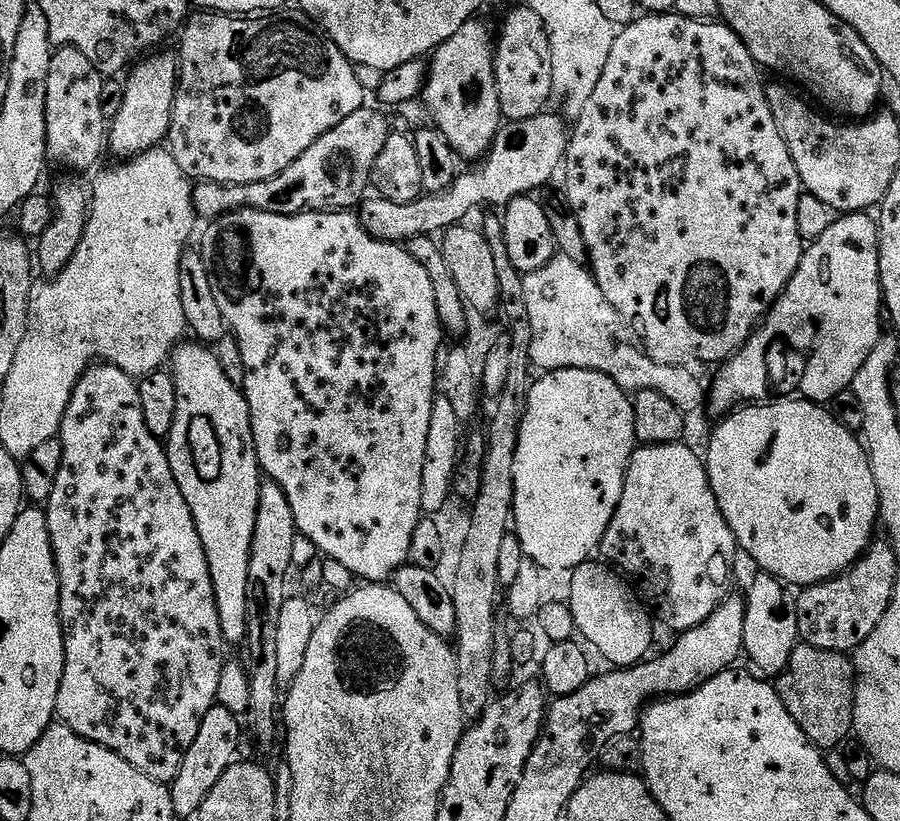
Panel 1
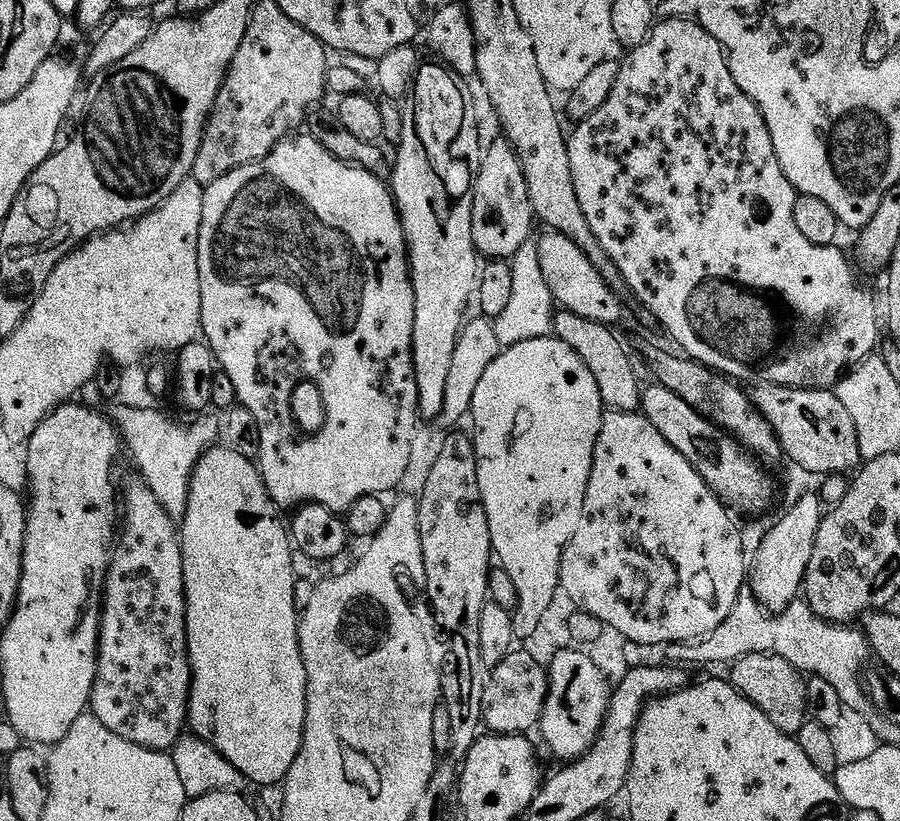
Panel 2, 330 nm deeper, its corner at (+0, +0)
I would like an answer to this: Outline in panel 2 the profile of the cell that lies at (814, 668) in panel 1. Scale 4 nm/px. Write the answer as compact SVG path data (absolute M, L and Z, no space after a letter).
M746 654L731 665L731 687L743 694L745 700L754 702L778 730L793 738L799 737L804 724L809 723L808 686L805 673L790 666L786 658L774 654Z

